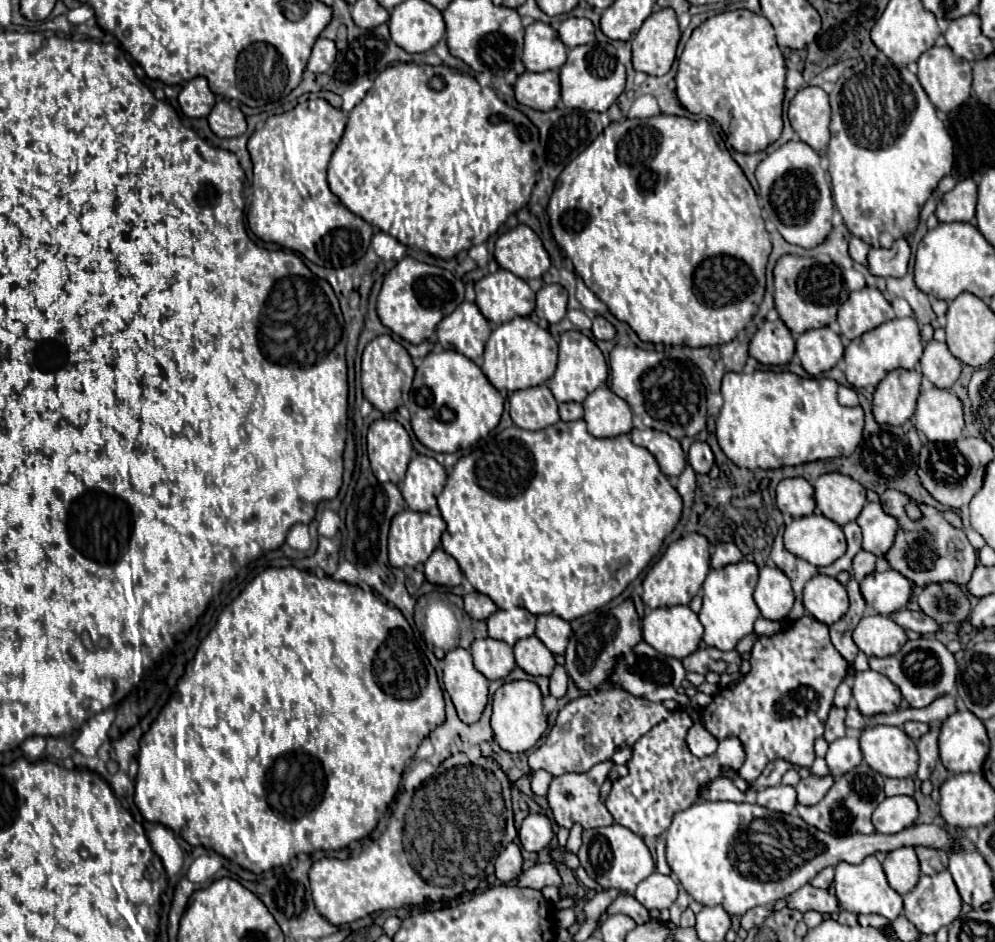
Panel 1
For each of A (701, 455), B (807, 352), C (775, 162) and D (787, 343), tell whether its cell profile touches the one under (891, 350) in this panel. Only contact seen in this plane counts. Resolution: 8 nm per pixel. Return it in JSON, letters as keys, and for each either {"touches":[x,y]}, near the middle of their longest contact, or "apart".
{"A":"apart","B":{"touches":[843,354]},"C":"apart","D":"apart"}

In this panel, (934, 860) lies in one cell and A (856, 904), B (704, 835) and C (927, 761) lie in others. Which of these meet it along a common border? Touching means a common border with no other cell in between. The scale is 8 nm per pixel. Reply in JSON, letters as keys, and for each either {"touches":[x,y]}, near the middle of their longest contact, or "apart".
{"A":"apart","B":{"touches":[932,848]},"C":"apart"}

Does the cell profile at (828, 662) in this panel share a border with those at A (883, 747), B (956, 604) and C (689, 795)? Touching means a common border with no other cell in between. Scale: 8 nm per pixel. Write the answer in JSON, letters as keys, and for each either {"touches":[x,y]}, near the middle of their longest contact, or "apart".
{"A":"apart","B":"apart","C":{"touches":[740,745]}}

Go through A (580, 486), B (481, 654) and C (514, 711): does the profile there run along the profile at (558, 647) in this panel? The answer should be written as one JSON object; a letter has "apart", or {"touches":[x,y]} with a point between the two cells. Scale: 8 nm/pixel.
{"A":{"touches":[556,615]},"B":"apart","C":"apart"}

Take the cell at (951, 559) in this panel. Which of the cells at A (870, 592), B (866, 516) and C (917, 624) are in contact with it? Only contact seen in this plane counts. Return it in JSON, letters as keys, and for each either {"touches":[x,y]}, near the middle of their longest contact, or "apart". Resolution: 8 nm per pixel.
{"A":{"touches":[902,575]},"B":{"touches":[897,526]},"C":"apart"}

